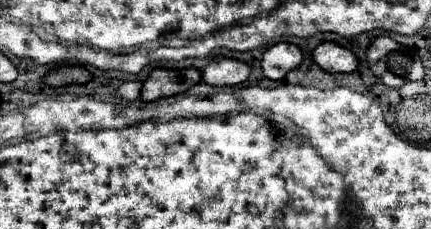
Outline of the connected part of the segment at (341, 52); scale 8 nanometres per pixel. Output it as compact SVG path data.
M323 42L313 50L313 60L327 72L341 72L349 74L355 72L359 62L355 54L343 46L337 46L335 42Z

